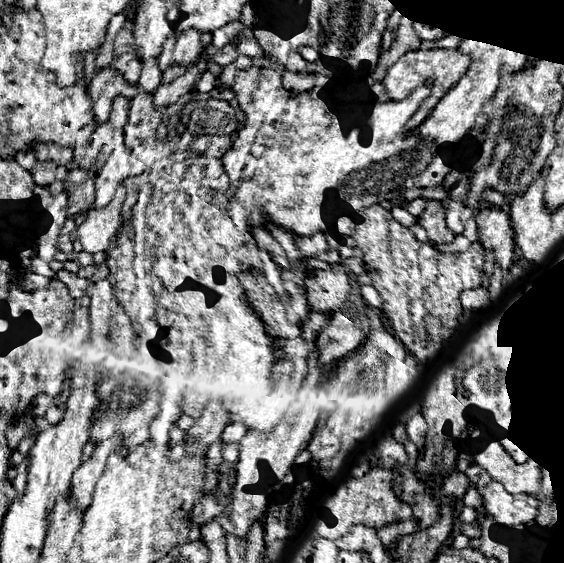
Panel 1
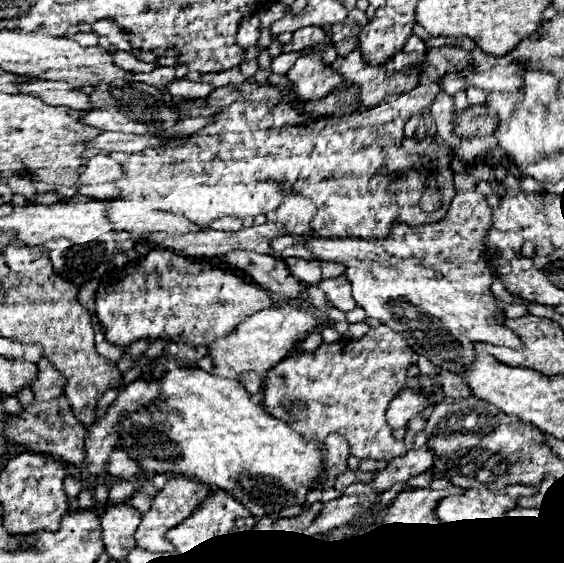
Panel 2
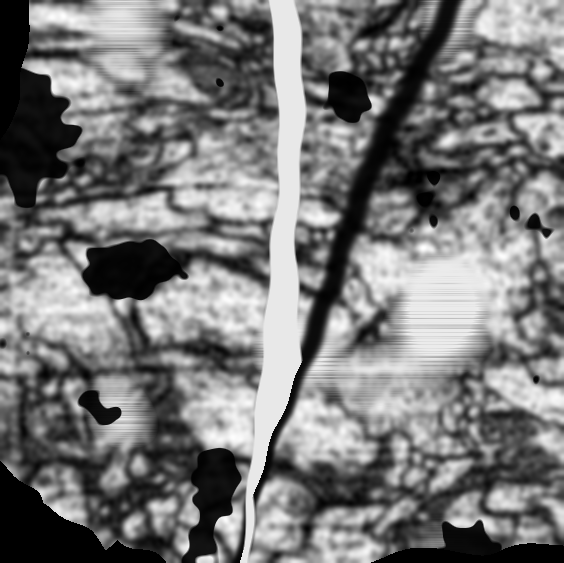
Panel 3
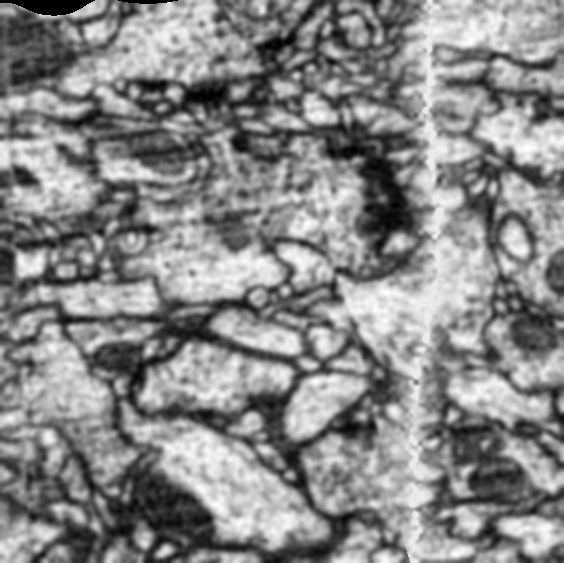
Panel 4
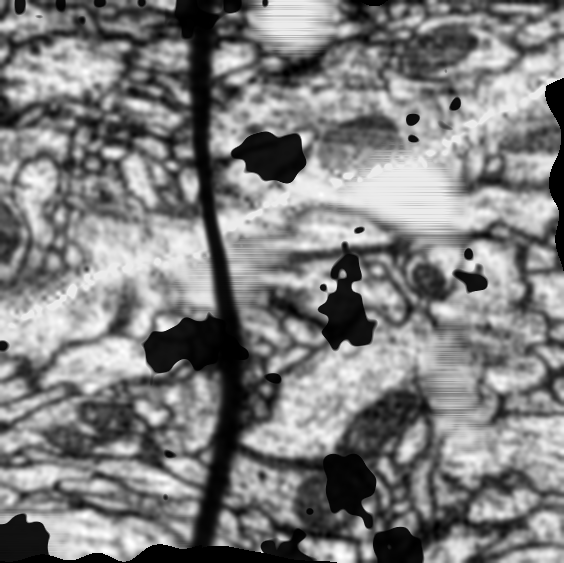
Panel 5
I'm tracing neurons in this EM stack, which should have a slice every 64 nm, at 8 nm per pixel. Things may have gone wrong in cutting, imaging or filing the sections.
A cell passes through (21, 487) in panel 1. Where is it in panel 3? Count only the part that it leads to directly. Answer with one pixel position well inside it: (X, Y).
(171, 6)

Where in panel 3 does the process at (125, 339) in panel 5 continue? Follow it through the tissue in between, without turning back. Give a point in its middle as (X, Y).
(563, 405)

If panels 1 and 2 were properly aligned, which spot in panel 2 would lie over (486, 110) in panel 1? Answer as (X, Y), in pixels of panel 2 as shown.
(518, 416)

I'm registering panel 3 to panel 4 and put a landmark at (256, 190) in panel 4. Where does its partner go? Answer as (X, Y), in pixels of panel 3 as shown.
(315, 133)

